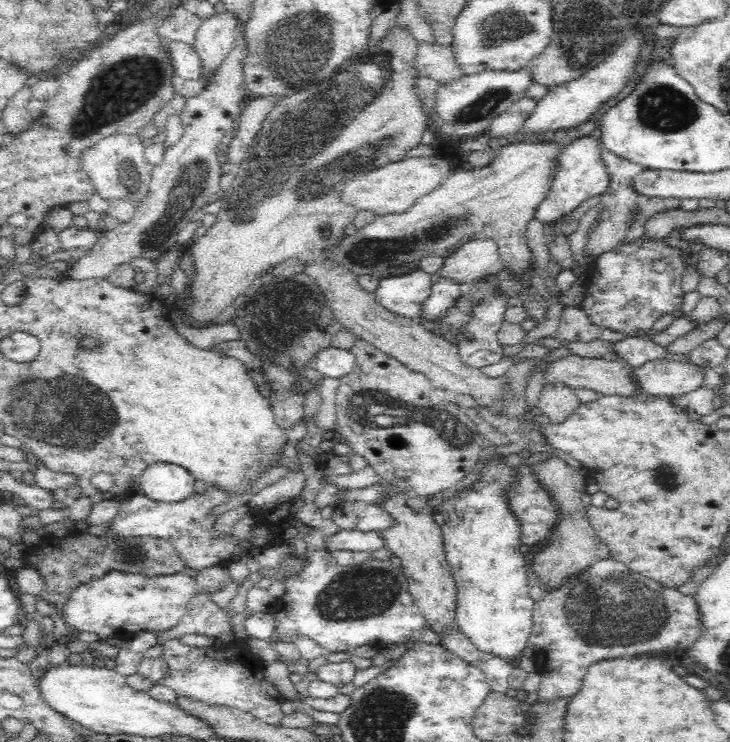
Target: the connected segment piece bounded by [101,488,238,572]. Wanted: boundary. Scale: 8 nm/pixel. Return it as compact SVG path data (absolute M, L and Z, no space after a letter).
M208 488L205 493L195 493L177 503L158 503L146 497L144 494L136 494L130 500L120 503L118 512L110 520L110 535L102 535L108 542L122 542L126 538L158 538L168 542L176 551L180 559L185 563L186 568L194 569L195 572L205 570L217 565L227 565L233 559L233 554L237 550L237 542L232 540L213 540L213 524L216 522L216 515L212 514L214 507L225 504L229 498L226 491Z

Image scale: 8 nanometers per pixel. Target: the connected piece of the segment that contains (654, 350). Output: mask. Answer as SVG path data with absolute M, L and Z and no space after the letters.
M643 337L622 338L622 340L613 342L612 345L614 352L618 353L619 357L632 368L638 367L648 360L656 359L674 359L678 362L691 363L689 355L672 353L672 351L668 351L668 348L657 346L654 342Z

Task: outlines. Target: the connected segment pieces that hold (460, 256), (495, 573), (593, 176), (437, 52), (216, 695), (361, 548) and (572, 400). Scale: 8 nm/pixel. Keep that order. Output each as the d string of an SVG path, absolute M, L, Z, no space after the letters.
M473 237L443 260L435 278L454 281L464 288L489 274L490 266L500 259L498 245L492 239Z
M494 455L484 463L481 478L468 490L462 490L441 506L441 514L445 519L442 528L444 551L451 567L451 576L456 587L456 607L454 622L470 639L470 643L486 654L498 656L506 661L522 656L533 628L534 600L530 598L528 585L528 564L518 547L519 524L516 517L506 508L506 497L502 497L503 487L511 480L513 468L502 463L503 455Z
M590 136L578 138L571 144L562 145L558 150L558 156L554 158L554 166L550 172L551 186L547 188L546 197L534 210L534 216L538 222L550 226L560 220L567 212L572 212L583 202L596 195L602 195L610 184L610 175L604 169L604 163L600 159L599 140Z
M417 41L415 43L415 62L412 66L419 75L432 78L440 83L463 76L452 62L451 50L438 43Z
M170 638L162 645L160 657L166 662L167 674L156 684L168 686L176 696L190 698L198 704L237 708L262 720L266 724L279 725L284 713L280 708L286 698L269 684L263 676L262 662L245 646L223 644L221 648L192 647L179 638Z
M342 530L332 538L324 538L323 546L319 550L334 554L336 550L352 552L372 552L383 549L383 541L379 539L379 532L355 532Z
M562 383L543 386L537 408L550 420L549 424L562 424L582 404L574 389Z

